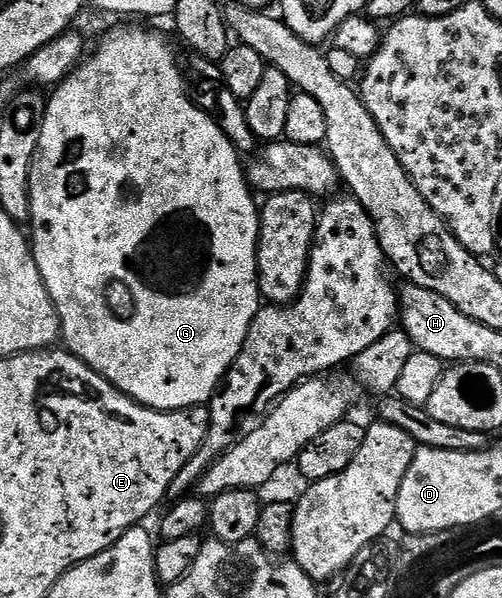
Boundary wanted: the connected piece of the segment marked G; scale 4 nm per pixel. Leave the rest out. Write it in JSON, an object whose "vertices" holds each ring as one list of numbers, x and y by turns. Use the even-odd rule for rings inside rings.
{"vertices":[[122,22,119,28,106,32,102,41,93,48,83,59,77,68,72,69,65,78,49,93,46,101,46,117,40,130,40,146,36,150,36,158,32,162,32,174,30,175,30,219,28,221,28,239,30,248,34,251,36,266,40,270,40,278,44,278,44,286,52,298,52,302,58,311,58,317,62,323,60,333,61,339,66,340,65,347,78,356,88,367,96,370,112,386,116,386,125,396,132,398,137,404,143,404,146,408,155,408,157,412,175,412,181,408,196,408,209,405,218,391,220,385,225,381,227,372,230,371,234,360,242,353,244,338,248,338,248,330,256,318,260,307,260,293,258,291,258,217,260,215,260,204,252,191,244,171,244,164,241,164,238,149,232,146,232,142,220,130,218,121,208,112,202,112,196,107,193,99,188,95,188,84,184,79,184,72,178,69,178,56,174,48,158,32,150,28,137,28,137,23]]}

